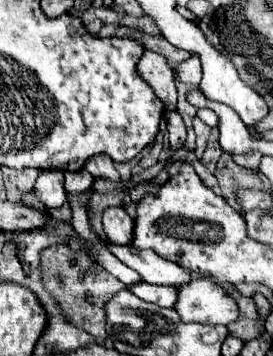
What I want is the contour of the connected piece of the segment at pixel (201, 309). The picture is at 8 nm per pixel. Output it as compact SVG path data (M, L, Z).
M194 279L182 285L174 309L182 323L228 325L238 317L234 299L212 279Z

